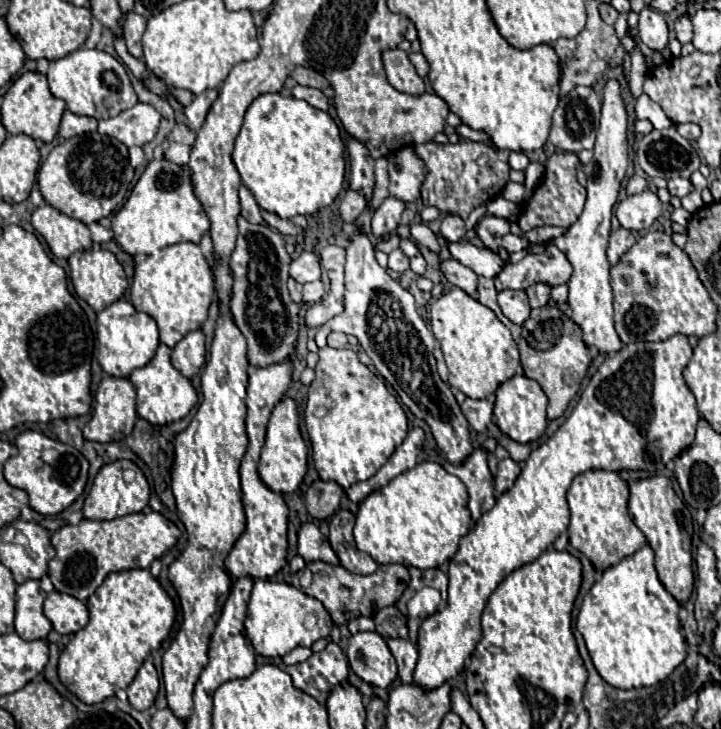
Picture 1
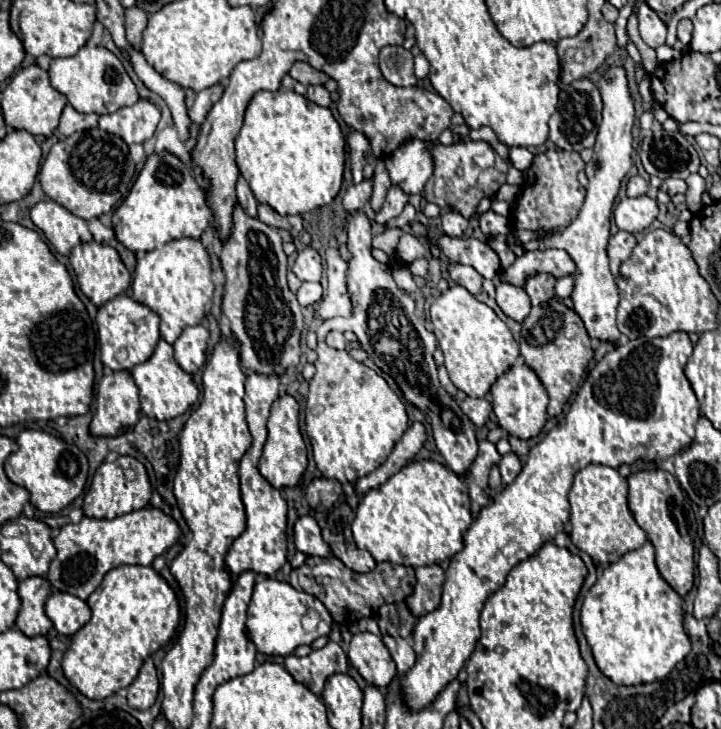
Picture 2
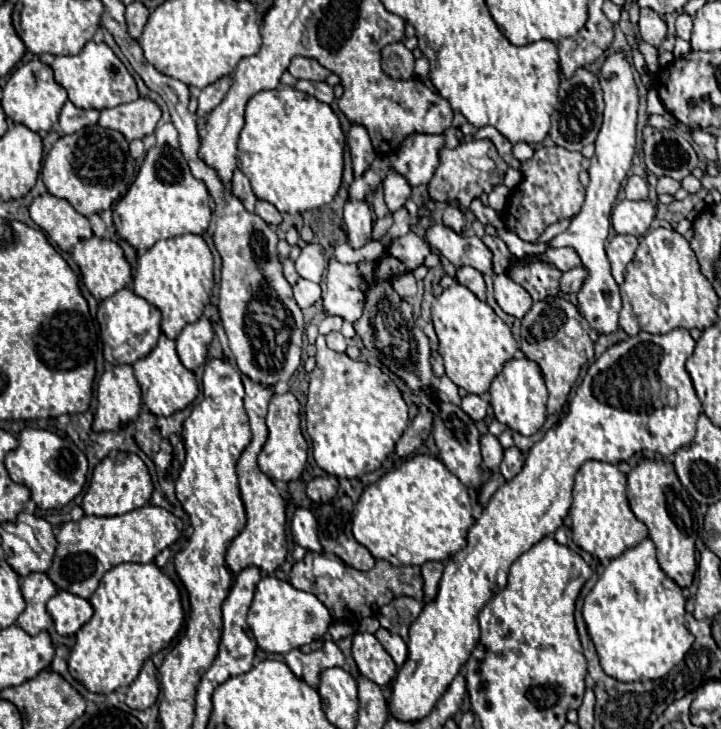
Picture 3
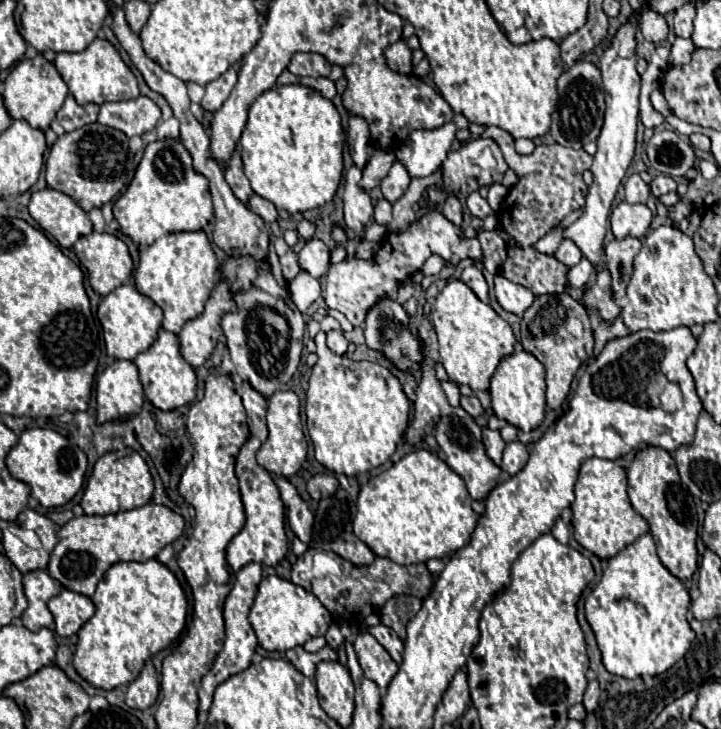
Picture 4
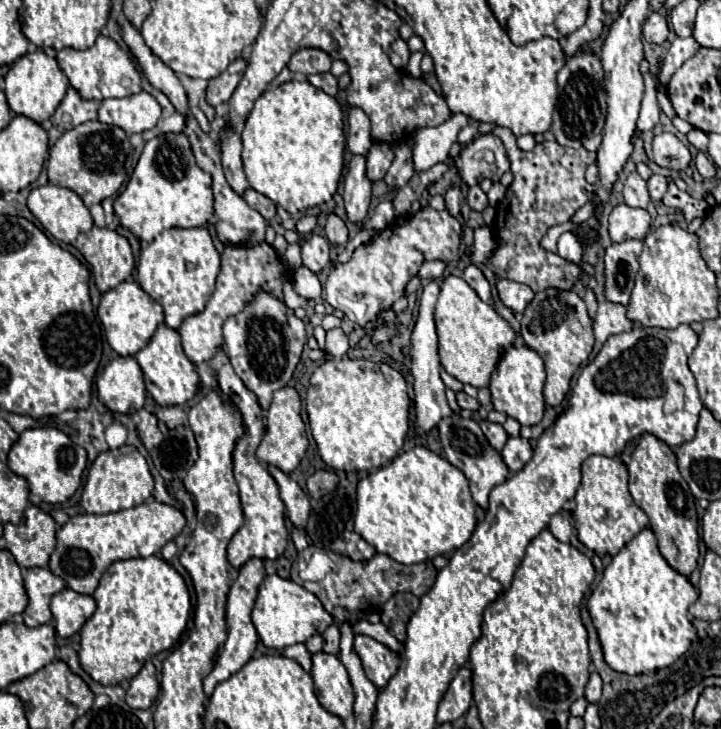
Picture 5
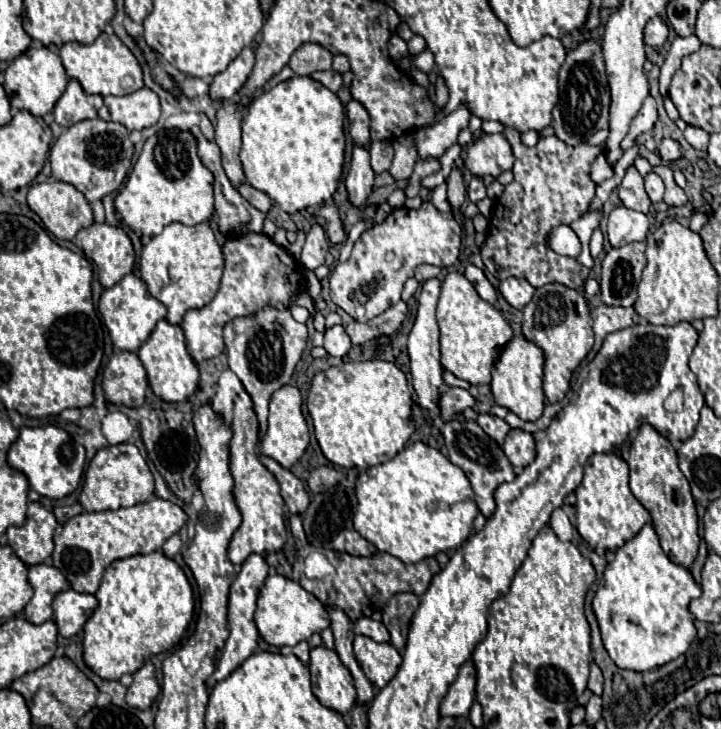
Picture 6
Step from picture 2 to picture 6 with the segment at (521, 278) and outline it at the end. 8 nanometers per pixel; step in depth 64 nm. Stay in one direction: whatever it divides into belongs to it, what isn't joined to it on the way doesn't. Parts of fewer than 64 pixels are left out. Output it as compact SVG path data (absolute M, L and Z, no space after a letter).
M558 226L556 228L556 252L560 256L578 258L578 254L580 254L580 240L572 232L570 226Z

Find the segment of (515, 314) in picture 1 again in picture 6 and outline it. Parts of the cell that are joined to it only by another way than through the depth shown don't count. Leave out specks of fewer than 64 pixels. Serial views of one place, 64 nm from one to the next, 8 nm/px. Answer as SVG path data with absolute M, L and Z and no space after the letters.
M518 278L502 280L498 290L506 298L506 302L518 310L522 310L532 300L532 294L534 294L534 288L526 280L518 280Z

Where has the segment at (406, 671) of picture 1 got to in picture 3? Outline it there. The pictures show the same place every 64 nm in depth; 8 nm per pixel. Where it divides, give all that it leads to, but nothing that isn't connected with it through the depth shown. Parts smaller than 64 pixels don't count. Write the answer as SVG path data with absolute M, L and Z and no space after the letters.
M380 628L374 636L380 640L380 644L382 644L382 646L386 648L386 652L392 656L392 660L396 662L396 666L402 668L404 662L408 660L408 646L406 646L406 642L404 642L400 636L390 634L390 632L384 630L384 628Z

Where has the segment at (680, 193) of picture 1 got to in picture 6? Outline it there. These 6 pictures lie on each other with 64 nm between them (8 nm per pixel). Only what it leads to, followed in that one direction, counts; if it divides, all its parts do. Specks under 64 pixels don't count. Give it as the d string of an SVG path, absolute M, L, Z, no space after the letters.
M650 172L650 174L644 178L644 182L646 182L646 192L648 192L650 200L652 200L652 202L660 202L662 196L664 196L664 182L662 182L662 178L660 178L658 174Z

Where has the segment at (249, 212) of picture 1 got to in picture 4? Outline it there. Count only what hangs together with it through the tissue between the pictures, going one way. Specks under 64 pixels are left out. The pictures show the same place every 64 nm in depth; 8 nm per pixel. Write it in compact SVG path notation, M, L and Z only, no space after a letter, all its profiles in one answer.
M234 152L230 164L224 168L224 176L226 176L226 182L228 182L228 186L232 188L234 196L248 206L250 196L252 196L254 192L252 192L252 188L250 188L248 178L246 178L244 172L242 172L242 160L240 160L240 154L238 154L238 152Z

